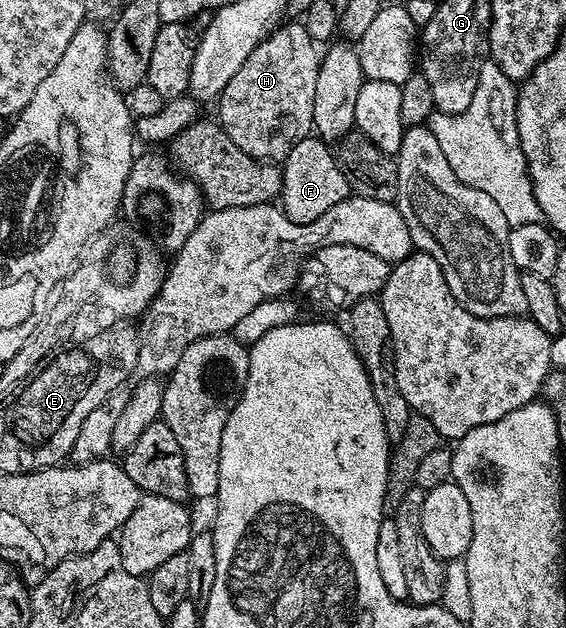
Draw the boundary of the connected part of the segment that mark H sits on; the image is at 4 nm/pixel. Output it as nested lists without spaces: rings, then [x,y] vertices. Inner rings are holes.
[[[282,23],[254,49],[217,98],[217,120],[245,154],[267,163],[282,163],[295,142],[313,129],[320,51],[304,23]]]

